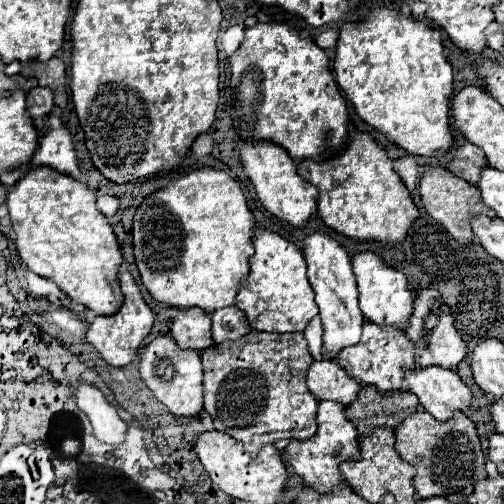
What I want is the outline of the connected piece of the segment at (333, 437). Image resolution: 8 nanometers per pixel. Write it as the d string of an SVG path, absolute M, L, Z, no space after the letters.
M319 402L319 412L317 412L317 434L309 440L291 440L285 454L295 470L303 478L303 482L311 488L315 488L319 494L331 492L335 486L345 482L339 464L347 460L359 460L359 442L357 442L357 428L353 426L351 420L345 418L345 408L339 406L339 402Z

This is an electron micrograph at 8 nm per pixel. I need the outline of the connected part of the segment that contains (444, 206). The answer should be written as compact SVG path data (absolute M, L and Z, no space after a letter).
M429 166L425 176L421 178L419 184L421 190L421 202L427 210L427 214L431 218L435 218L457 242L461 242L463 246L473 244L473 230L471 230L471 220L479 214L495 218L495 212L491 212L491 208L487 208L481 200L481 192L479 188L475 188L473 184L453 176L449 170L441 168L441 166Z

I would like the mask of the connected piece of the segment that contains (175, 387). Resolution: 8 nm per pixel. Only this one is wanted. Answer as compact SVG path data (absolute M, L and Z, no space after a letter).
M169 334L157 336L143 350L139 370L147 388L169 408L171 414L197 416L203 410L203 366L201 366L199 352L179 350L179 346Z

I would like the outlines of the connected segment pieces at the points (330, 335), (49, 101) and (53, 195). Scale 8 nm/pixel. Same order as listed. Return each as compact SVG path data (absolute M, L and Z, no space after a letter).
M321 232L305 238L305 260L307 276L315 290L315 302L319 306L319 316L323 324L323 358L335 360L337 352L347 346L359 344L361 326L365 322L357 304L357 282L351 270L351 260L343 246L339 246L331 236Z
M33 88L29 94L27 94L27 108L29 108L29 114L33 118L43 118L43 116L49 116L51 110L53 110L55 102L53 102L53 92L47 90L47 88Z
M39 166L13 186L7 198L7 208L15 230L15 248L19 258L27 264L27 268L43 278L53 280L59 286L59 290L63 290L71 300L77 300L95 314L111 316L123 304L123 292L117 280L119 268L123 264L123 254L111 224L97 210L95 200L97 196L85 184L73 180L67 174L59 174L53 168Z

